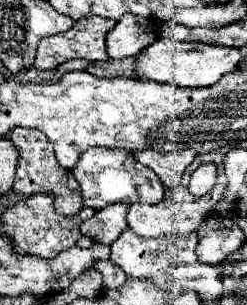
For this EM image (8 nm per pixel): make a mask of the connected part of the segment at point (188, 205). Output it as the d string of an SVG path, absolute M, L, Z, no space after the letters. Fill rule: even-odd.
M213 150L204 154L199 154L197 158L184 172L181 185L177 188L168 189L166 191L165 200L159 202L159 204L131 204L129 206L129 214L127 214L127 224L129 228L133 228L139 236L187 236L191 232L195 231L195 228L199 226L203 221L203 214L209 212L215 208L215 204L221 200L223 192L225 192L225 186L227 186L227 178L224 174L224 167L219 157L219 150ZM207 163L215 164L218 168L217 186L205 194L205 196L193 196L188 188L188 175L191 175L199 166Z

